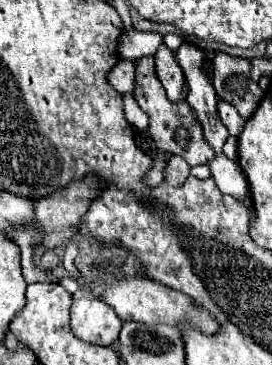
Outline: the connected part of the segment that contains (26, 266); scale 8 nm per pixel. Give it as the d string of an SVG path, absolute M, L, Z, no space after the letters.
M23 258L21 260L21 266L23 266L23 278L27 284L35 284L35 282L55 282L57 278L53 274L47 274L45 270L37 268L33 264L33 258Z

